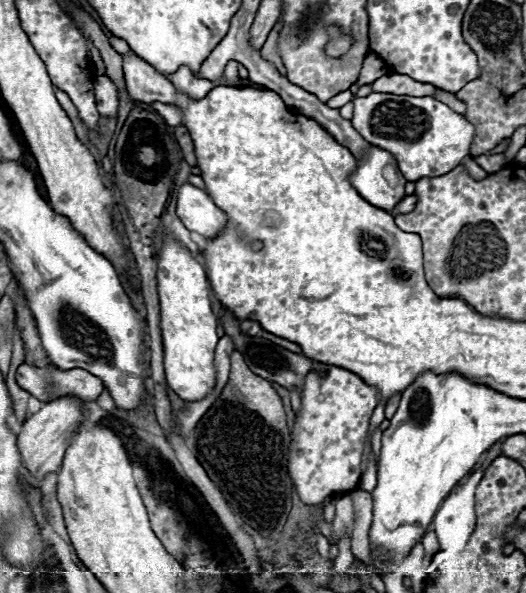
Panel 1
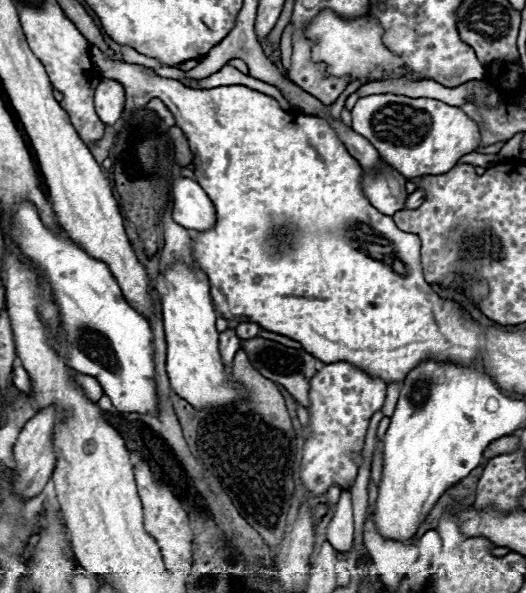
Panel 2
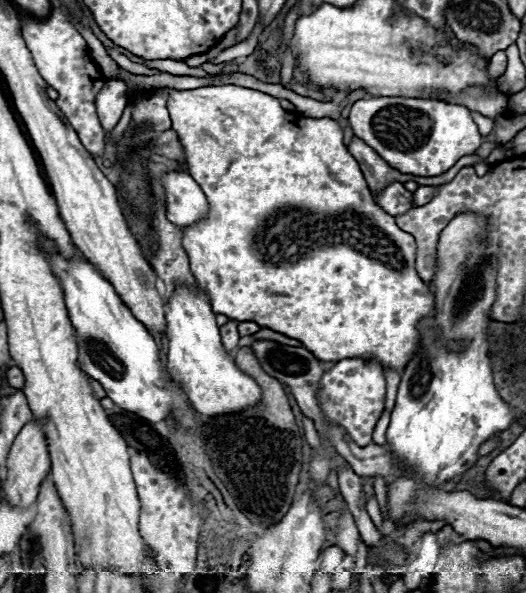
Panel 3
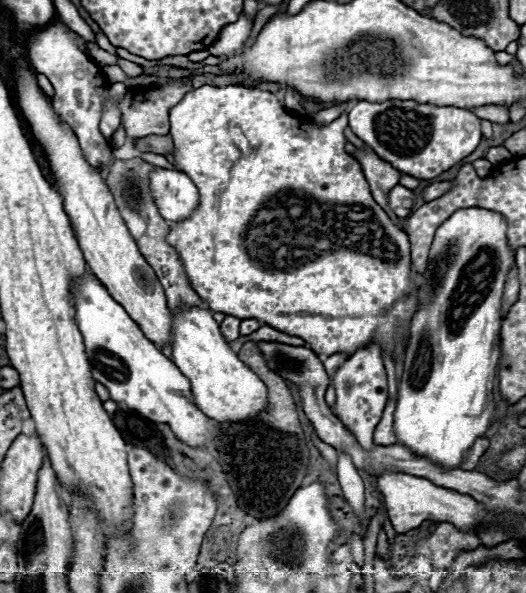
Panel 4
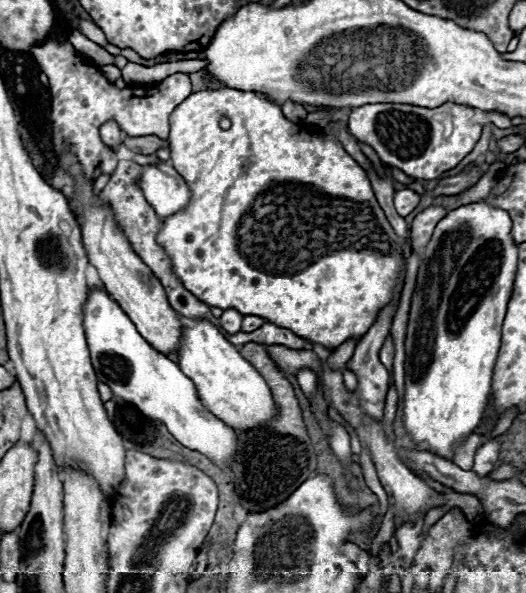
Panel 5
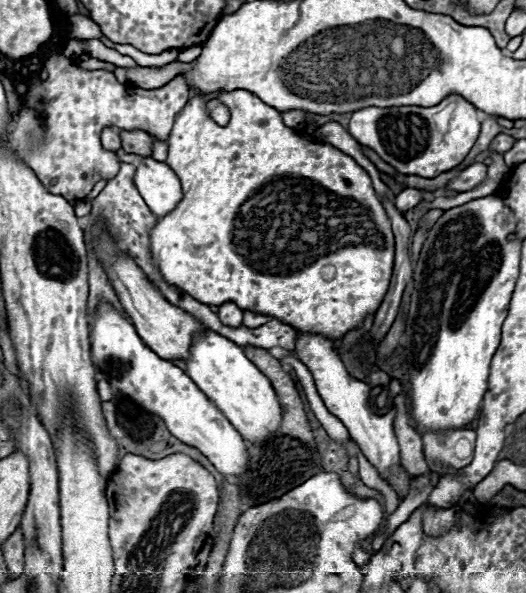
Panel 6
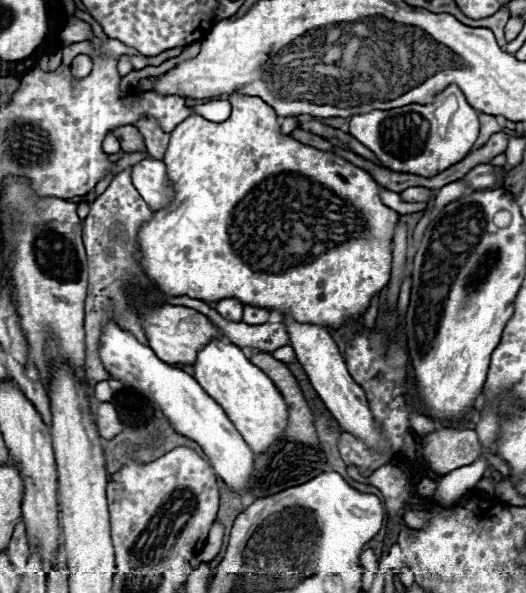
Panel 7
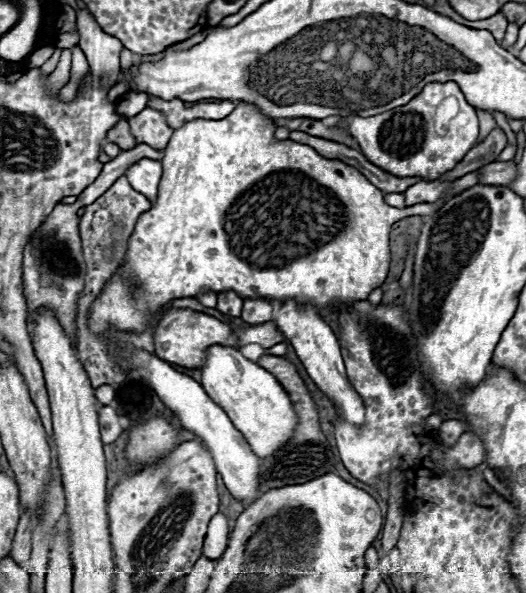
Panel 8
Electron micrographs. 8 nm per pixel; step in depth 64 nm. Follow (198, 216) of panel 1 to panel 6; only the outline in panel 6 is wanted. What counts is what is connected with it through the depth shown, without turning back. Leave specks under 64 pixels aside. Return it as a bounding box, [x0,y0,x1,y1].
[134,158,184,216]

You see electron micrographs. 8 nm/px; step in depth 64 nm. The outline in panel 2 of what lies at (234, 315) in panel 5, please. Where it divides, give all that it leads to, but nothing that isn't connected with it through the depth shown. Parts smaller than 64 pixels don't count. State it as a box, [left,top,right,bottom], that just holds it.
[220,328,240,368]

